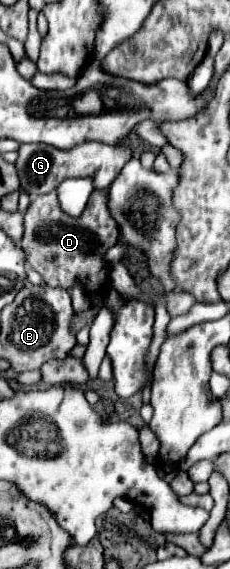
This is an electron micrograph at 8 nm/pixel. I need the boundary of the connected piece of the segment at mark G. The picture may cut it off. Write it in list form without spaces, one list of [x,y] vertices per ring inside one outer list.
[[[84,141],[76,145],[76,149],[56,149],[52,145],[30,143],[20,147],[20,157],[16,161],[16,169],[22,181],[22,191],[28,195],[44,195],[54,191],[56,185],[66,177],[90,177],[94,181],[96,191],[106,191],[112,181],[118,177],[122,167],[132,159],[132,147],[128,145],[108,145],[102,141]]]

